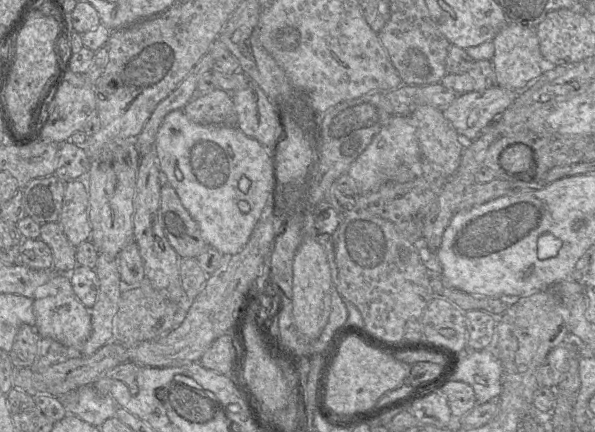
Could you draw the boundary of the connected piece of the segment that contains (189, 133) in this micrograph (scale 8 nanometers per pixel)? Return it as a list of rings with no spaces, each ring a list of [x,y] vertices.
[[[171,111],[164,118],[154,144],[163,180],[179,196],[197,222],[204,240],[225,256],[237,254],[249,241],[276,183],[272,151],[245,135],[237,126],[205,125],[191,121],[183,111]]]

